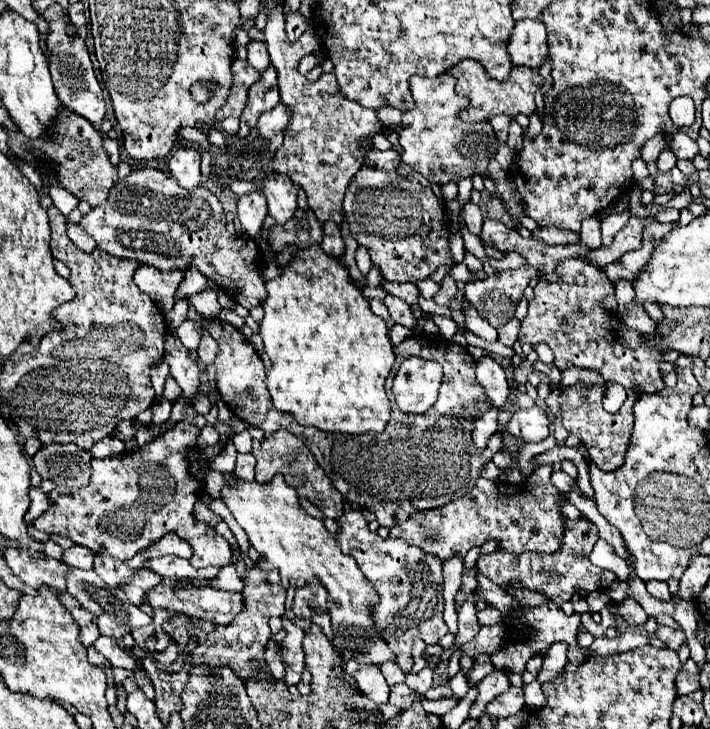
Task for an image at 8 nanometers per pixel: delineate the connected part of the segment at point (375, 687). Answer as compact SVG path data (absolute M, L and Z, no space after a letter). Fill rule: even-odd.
M349 659L345 663L345 671L355 677L357 687L363 691L363 695L367 695L369 699L373 699L375 703L387 703L389 697L389 685L379 669L379 665L375 663L359 663L357 659Z

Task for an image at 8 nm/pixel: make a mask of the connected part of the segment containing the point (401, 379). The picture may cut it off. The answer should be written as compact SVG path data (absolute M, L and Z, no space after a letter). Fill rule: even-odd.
M407 357L393 379L393 395L407 415L421 415L437 401L443 381L441 365L421 357Z

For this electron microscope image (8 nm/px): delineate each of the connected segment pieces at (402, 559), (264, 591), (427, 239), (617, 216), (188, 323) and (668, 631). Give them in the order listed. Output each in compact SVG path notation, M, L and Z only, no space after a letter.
M345 511L341 519L337 519L337 525L339 531L335 535L341 551L357 561L367 581L377 589L379 601L373 605L375 631L385 639L403 673L409 673L413 667L413 641L423 639L427 645L435 645L447 633L447 625L443 623L443 563L401 539L381 539L369 531L361 511Z
M247 571L247 575L241 579L243 581L243 611L235 615L235 619L229 625L215 625L215 629L211 633L205 633L203 629L199 629L197 625L193 625L193 621L183 615L183 613L175 613L173 619L169 619L169 623L173 627L185 627L191 635L191 641L195 641L195 649L187 655L187 667L193 665L211 665L213 669L219 667L229 667L233 669L233 673L243 681L257 681L257 677L261 677L255 669L255 663L265 669L265 673L269 673L267 661L265 661L265 649L267 649L267 641L271 637L271 629L269 629L269 619L271 617L281 617L285 613L285 589L281 585L279 573L277 571Z
M373 149L365 155L365 161L349 189L345 193L343 211L351 227L355 241L369 249L371 261L381 269L387 281L415 283L431 277L441 265L453 265L449 249L449 211L439 195L431 187L423 187L419 181L409 181L397 173L401 157L395 149Z
M623 211L623 213L613 213L613 215L603 219L603 223L601 223L601 241L603 241L603 247L609 247L613 243L613 237L617 235L617 231L621 231L627 225L629 217L631 217L631 213Z
M185 319L185 321L175 329L175 333L177 333L177 339L179 339L187 349L197 349L197 345L199 345L199 329L197 329L197 325L195 325L193 319Z
M659 625L657 627L657 631L655 631L655 635L667 645L667 647L671 647L671 649L679 649L679 645L685 641L685 635L683 635L683 631L681 629L673 629L673 627L665 627L665 625Z

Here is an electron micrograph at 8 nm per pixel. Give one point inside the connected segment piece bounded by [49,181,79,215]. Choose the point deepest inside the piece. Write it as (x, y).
(65, 202)

